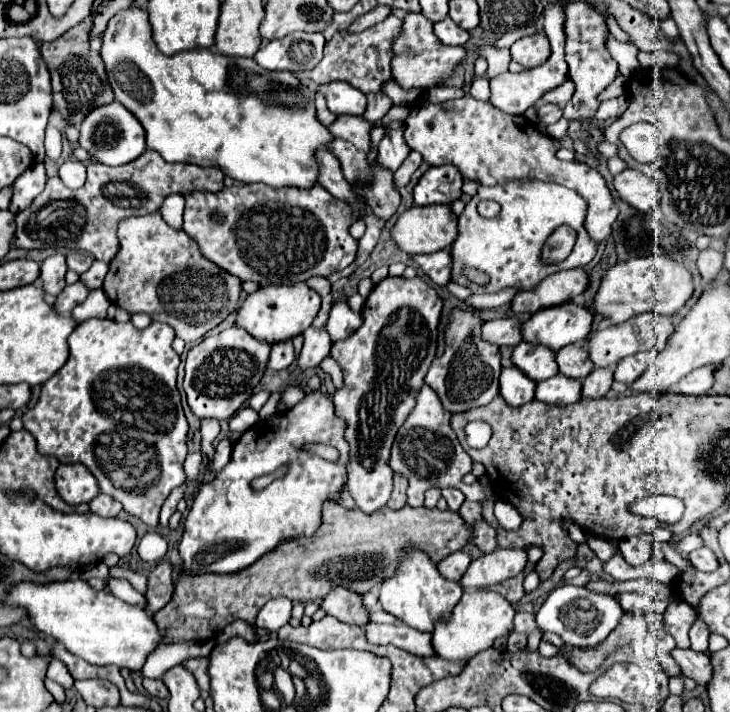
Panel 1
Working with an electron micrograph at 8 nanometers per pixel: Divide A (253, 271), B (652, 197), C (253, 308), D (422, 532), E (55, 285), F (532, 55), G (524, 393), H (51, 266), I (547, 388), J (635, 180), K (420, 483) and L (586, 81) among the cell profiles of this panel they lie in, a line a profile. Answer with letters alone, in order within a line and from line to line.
A
B J
C
D
E H
F
G
I
K
L

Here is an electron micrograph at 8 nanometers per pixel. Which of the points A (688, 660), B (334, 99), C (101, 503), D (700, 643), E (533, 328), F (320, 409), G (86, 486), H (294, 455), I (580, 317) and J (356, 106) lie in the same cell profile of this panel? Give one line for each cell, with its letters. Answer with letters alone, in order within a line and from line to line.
A
B J
C
D
E I
F H
G

